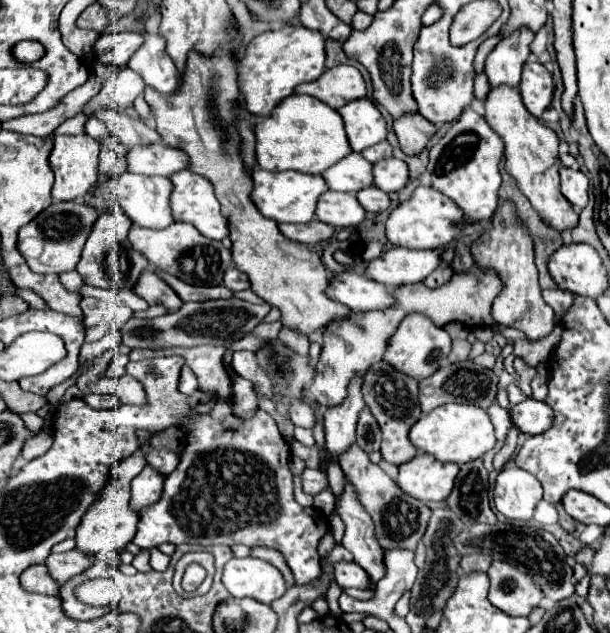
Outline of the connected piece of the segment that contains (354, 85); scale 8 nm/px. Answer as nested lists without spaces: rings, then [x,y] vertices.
[[[338,65],[326,69],[320,79],[296,87],[296,93],[312,95],[320,101],[326,101],[332,109],[344,107],[348,101],[366,97],[366,83],[362,73],[350,65]]]

